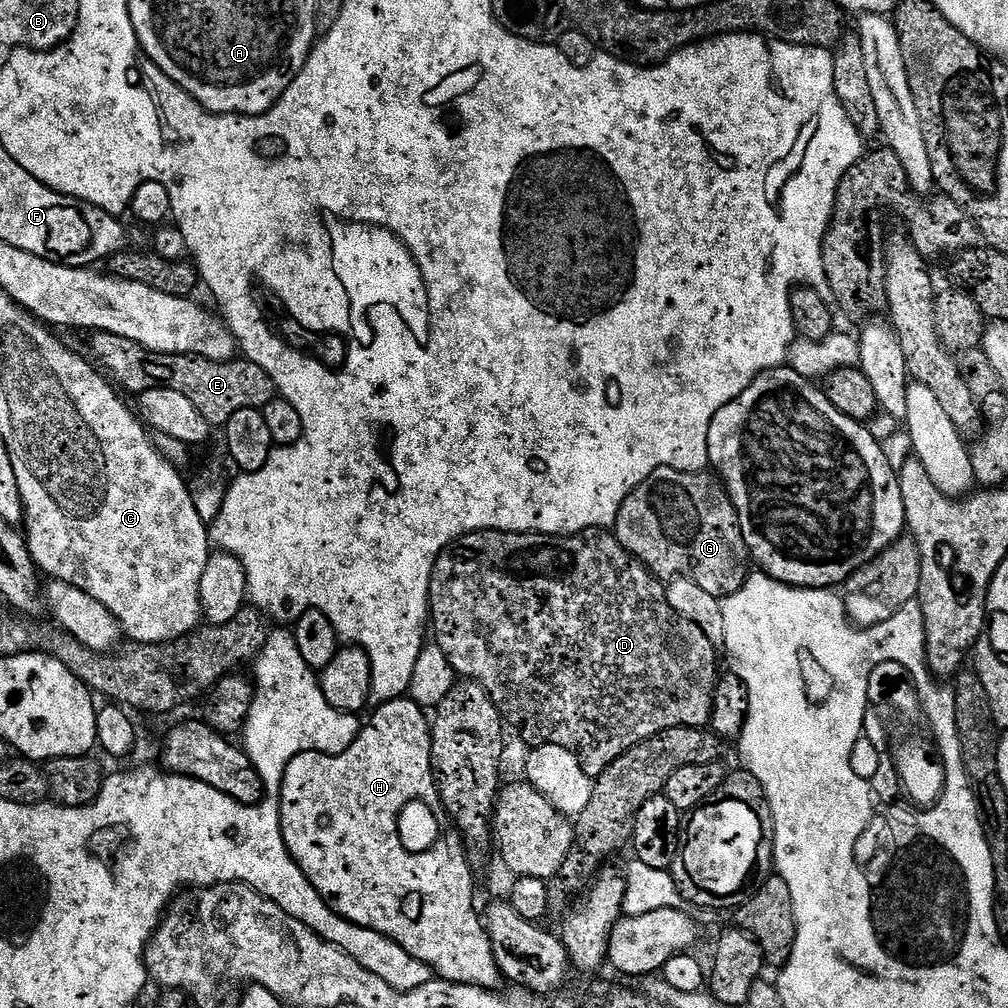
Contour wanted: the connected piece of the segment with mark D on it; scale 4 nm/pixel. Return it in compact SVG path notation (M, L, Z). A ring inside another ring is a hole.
M588 528L585 532L574 532L571 534L561 534L559 536L548 536L545 532L498 532L495 530L485 530L482 532L468 532L460 539L448 544L440 551L440 556L436 560L436 565L432 571L432 585L430 586L430 624L436 628L435 643L440 644L442 650L449 656L449 662L452 663L453 670L461 677L476 680L490 694L494 706L498 709L501 717L509 725L512 724L525 736L526 739L532 740L533 745L538 744L557 744L566 750L570 750L578 758L582 770L593 778L602 775L616 759L622 754L626 754L634 745L640 744L643 740L648 740L652 736L657 736L660 732L665 732L671 728L702 728L705 727L712 719L712 707L714 706L716 683L718 671L716 672L716 654L718 648L711 644L710 638L707 637L702 628L695 621L688 618L683 611L676 612L671 608L670 602L667 601L665 585L654 575L653 569L648 565L637 560L632 553L625 550L620 544L620 539L611 531L601 530L599 528Z

